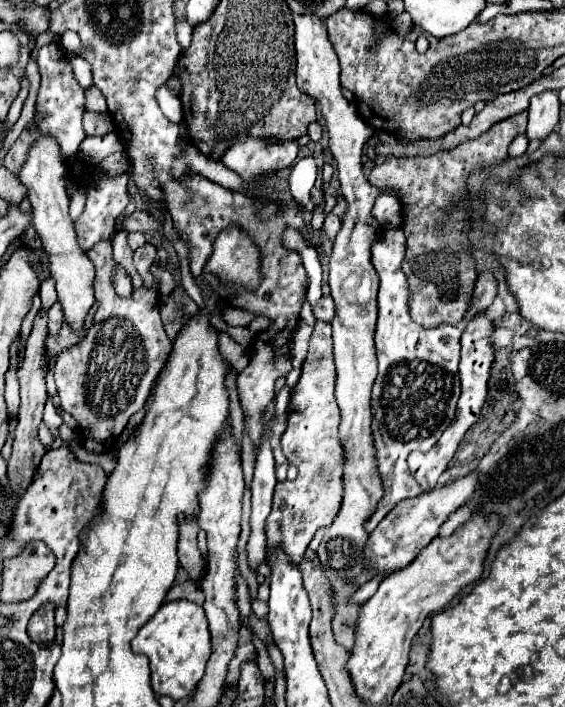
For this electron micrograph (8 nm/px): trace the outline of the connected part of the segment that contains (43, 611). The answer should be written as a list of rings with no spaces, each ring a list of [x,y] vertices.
[[[46,604],[31,616],[29,636],[33,642],[51,644],[56,636],[55,610],[53,604]]]

